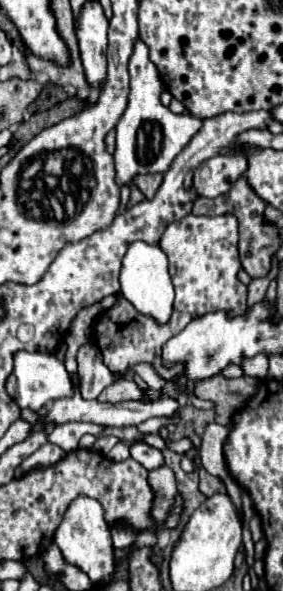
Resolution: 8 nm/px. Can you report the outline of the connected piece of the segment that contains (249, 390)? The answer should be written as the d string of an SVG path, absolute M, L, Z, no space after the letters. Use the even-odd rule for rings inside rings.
M217 374L215 378L203 380L195 384L195 394L197 398L211 400L217 406L217 424L229 424L231 416L239 412L249 398L255 394L259 380L251 376L241 376L241 378L225 378Z

